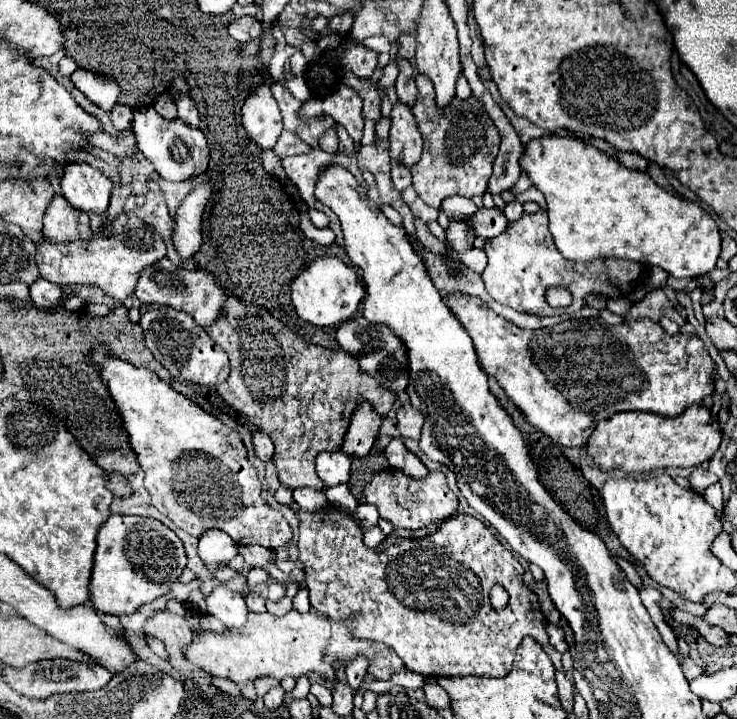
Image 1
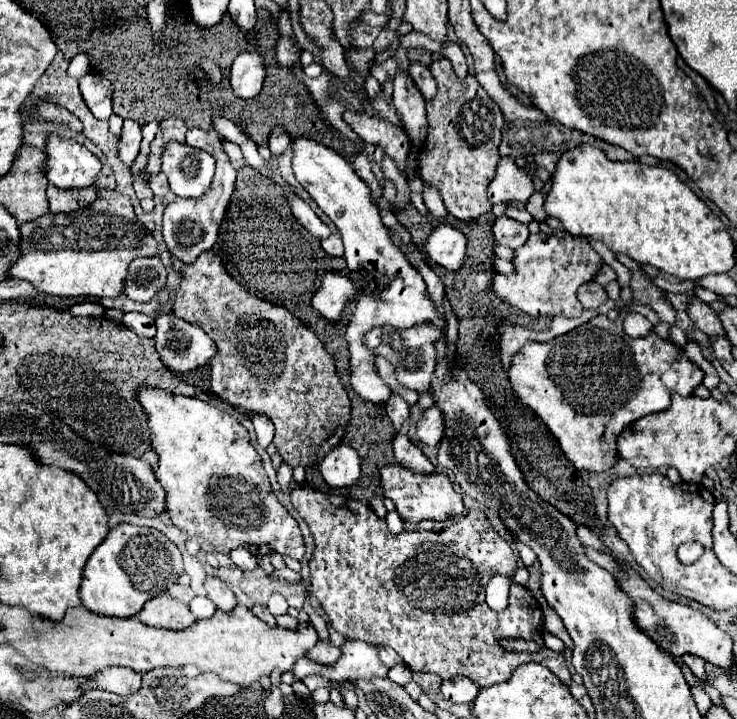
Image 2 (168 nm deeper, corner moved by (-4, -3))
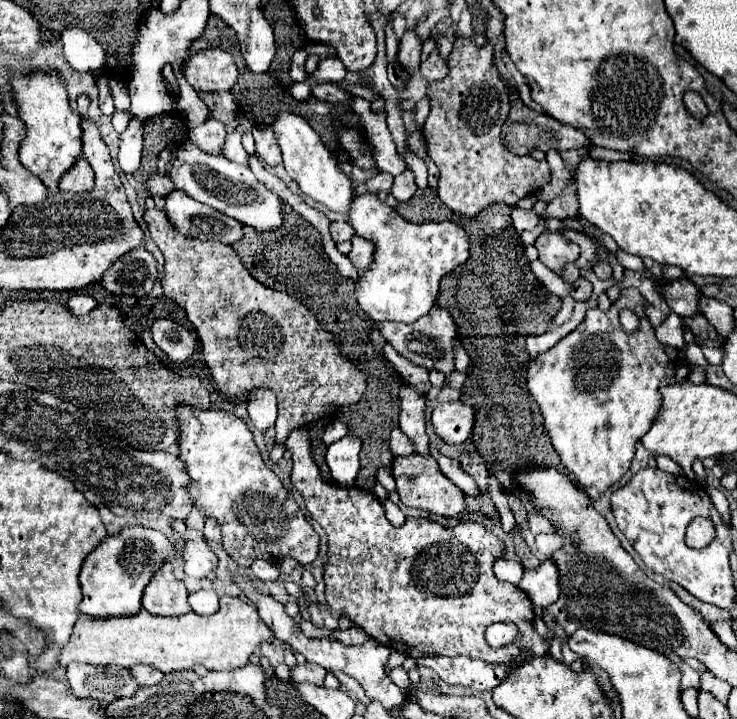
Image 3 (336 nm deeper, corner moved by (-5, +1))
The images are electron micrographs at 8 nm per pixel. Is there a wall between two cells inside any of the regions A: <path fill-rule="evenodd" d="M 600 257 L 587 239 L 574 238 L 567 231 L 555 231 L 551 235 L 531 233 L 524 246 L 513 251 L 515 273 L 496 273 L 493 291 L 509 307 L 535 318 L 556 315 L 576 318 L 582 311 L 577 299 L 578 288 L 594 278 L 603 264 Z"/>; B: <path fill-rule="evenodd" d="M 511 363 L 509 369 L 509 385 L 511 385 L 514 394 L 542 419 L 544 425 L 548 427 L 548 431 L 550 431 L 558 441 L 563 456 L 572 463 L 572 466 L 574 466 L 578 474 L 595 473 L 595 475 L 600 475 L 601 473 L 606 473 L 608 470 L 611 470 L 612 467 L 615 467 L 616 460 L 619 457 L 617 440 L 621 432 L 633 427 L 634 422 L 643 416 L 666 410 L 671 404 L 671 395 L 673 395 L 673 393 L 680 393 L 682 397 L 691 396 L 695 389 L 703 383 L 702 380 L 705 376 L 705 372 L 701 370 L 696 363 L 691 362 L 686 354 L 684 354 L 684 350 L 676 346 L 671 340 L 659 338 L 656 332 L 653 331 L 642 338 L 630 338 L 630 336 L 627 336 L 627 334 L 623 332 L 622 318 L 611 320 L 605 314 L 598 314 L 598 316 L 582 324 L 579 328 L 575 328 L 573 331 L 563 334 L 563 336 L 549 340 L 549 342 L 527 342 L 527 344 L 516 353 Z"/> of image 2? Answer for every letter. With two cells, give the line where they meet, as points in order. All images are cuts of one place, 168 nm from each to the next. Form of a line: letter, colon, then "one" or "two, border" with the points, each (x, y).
A: one
B: one

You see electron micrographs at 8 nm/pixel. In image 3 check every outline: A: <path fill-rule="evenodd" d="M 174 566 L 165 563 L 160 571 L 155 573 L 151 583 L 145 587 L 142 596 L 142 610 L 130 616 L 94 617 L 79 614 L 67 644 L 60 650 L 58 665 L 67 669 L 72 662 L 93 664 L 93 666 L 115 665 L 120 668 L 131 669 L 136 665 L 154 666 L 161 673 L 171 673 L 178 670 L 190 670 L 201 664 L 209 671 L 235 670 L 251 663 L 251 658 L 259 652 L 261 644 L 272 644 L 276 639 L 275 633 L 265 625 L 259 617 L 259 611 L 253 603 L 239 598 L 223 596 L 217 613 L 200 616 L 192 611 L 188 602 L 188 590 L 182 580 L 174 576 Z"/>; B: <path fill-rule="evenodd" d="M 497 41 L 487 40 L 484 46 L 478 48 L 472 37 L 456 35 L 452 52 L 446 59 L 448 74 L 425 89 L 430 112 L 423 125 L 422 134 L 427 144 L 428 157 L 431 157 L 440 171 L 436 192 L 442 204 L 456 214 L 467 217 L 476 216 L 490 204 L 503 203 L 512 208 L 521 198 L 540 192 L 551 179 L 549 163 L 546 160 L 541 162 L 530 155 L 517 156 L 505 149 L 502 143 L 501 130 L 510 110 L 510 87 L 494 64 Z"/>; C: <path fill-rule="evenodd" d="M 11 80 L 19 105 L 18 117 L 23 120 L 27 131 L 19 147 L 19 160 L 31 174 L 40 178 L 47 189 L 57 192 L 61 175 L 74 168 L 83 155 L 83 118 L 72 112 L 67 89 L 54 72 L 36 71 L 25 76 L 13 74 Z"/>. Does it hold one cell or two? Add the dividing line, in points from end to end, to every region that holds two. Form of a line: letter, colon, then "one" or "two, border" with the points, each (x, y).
A: two, border (142, 609), (152, 615), (161, 616), (179, 616), (191, 611)
B: one
C: one

